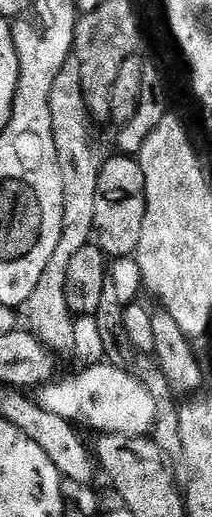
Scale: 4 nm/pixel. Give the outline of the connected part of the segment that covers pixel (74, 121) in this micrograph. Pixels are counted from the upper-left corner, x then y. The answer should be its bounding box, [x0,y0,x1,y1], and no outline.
[22,56,102,355]

